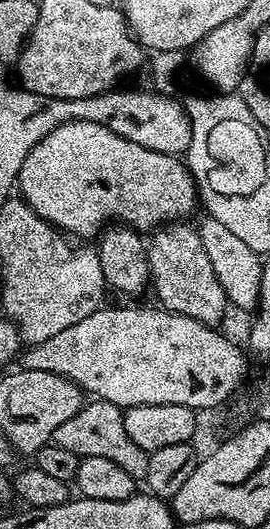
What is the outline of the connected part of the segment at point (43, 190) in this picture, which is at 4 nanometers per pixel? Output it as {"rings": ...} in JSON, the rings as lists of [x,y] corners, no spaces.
{"rings":[[[74,120],[56,126],[30,148],[26,160],[22,160],[18,194],[51,226],[68,236],[77,234],[80,240],[95,239],[109,224],[123,224],[148,232],[177,220],[191,219],[188,217],[196,206],[198,210],[196,181],[177,155],[142,148],[142,144],[134,144],[134,140],[126,140],[126,136],[118,136],[118,132],[110,132],[110,128],[90,120]]]}

